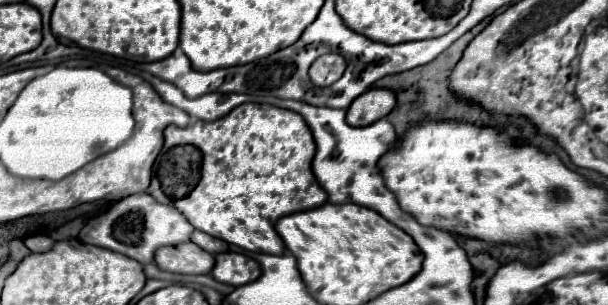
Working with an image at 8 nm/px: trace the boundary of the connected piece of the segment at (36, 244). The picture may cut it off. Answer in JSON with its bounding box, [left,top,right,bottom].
[24,235,54,253]

